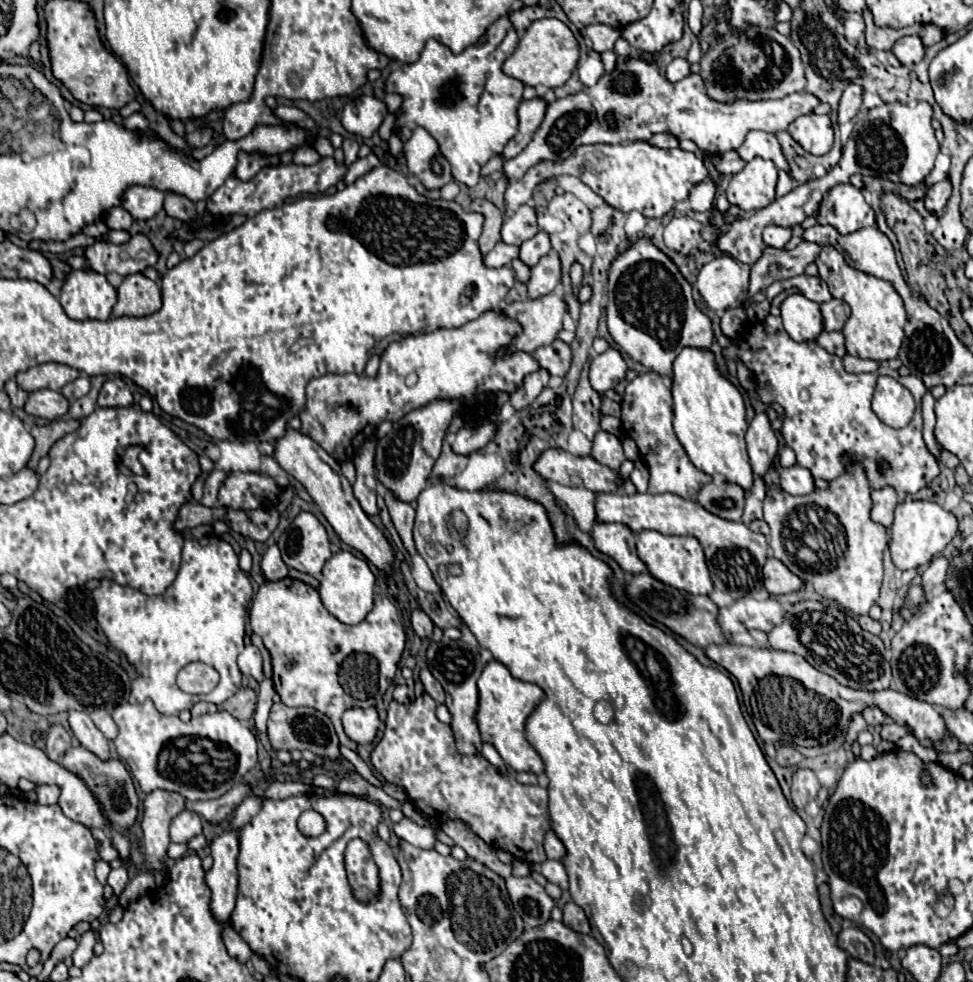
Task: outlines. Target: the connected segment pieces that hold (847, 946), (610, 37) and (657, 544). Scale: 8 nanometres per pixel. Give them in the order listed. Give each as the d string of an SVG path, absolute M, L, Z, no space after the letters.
M858 927L842 929L838 935L838 945L846 953L850 953L850 957L860 959L864 963L874 963L874 945L862 929L858 929Z
M596 23L596 25L588 25L586 27L586 35L592 41L592 49L598 51L598 53L604 53L608 49L614 49L614 43L620 37L620 31L610 27L610 25Z
M644 529L638 533L636 549L638 549L638 557L648 565L648 571L662 583L668 583L676 589L688 591L690 595L710 595L712 593L712 579L710 579L710 573L706 567L704 551L696 537L662 535L658 531Z

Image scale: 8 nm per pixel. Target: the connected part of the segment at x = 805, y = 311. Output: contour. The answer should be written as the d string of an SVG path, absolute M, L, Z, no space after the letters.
M792 293L780 303L780 317L794 341L812 341L822 333L820 305L802 293Z

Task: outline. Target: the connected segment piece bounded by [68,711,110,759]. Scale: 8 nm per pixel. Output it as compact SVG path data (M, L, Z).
M72 711L72 713L68 713L68 723L70 723L70 729L76 735L76 739L86 749L90 749L100 759L108 759L110 757L108 739L96 729L96 725L92 723L92 719L90 719L88 713L84 713L84 711Z

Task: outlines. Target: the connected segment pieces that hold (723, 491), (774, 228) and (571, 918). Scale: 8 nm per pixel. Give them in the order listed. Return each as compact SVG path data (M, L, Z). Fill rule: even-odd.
M716 479L708 483L700 493L698 493L698 503L712 511L718 517L730 519L730 521L742 521L742 511L744 511L744 499L746 491L740 489L740 485Z
M768 225L764 229L764 243L770 247L786 247L790 241L790 229L784 229L780 225Z
M568 901L566 905L564 905L564 909L562 909L562 913L564 913L564 925L568 925L572 931L576 931L576 933L584 933L584 935L590 935L590 923L588 923L588 919L586 919L586 915L584 915L584 911L576 905L576 903L572 903L572 901Z

